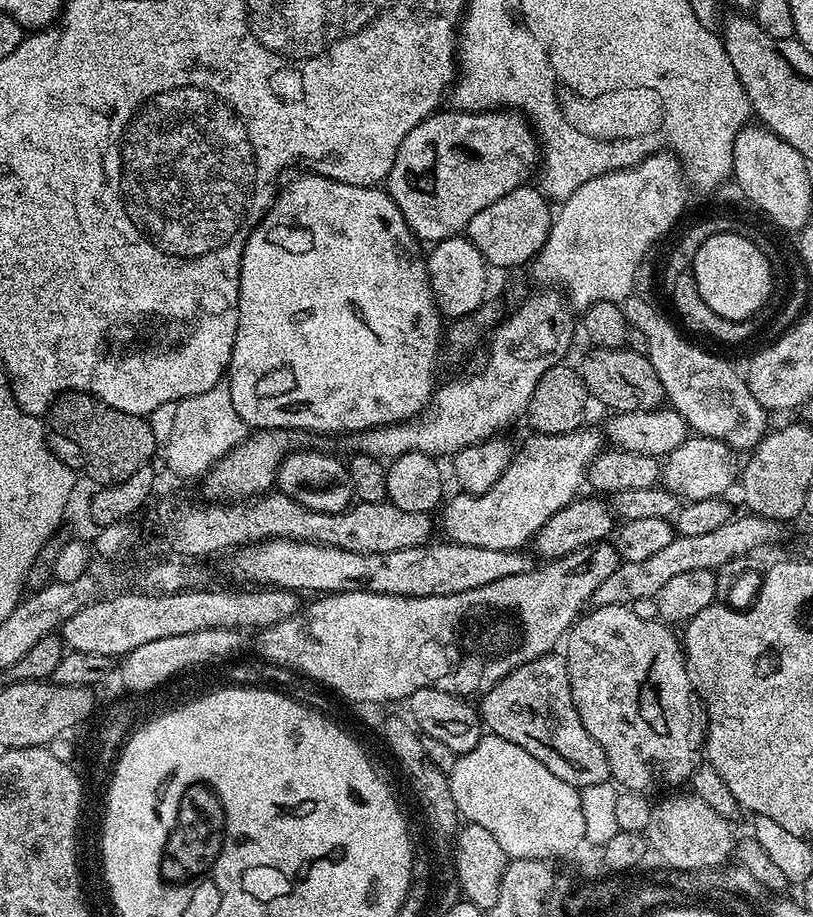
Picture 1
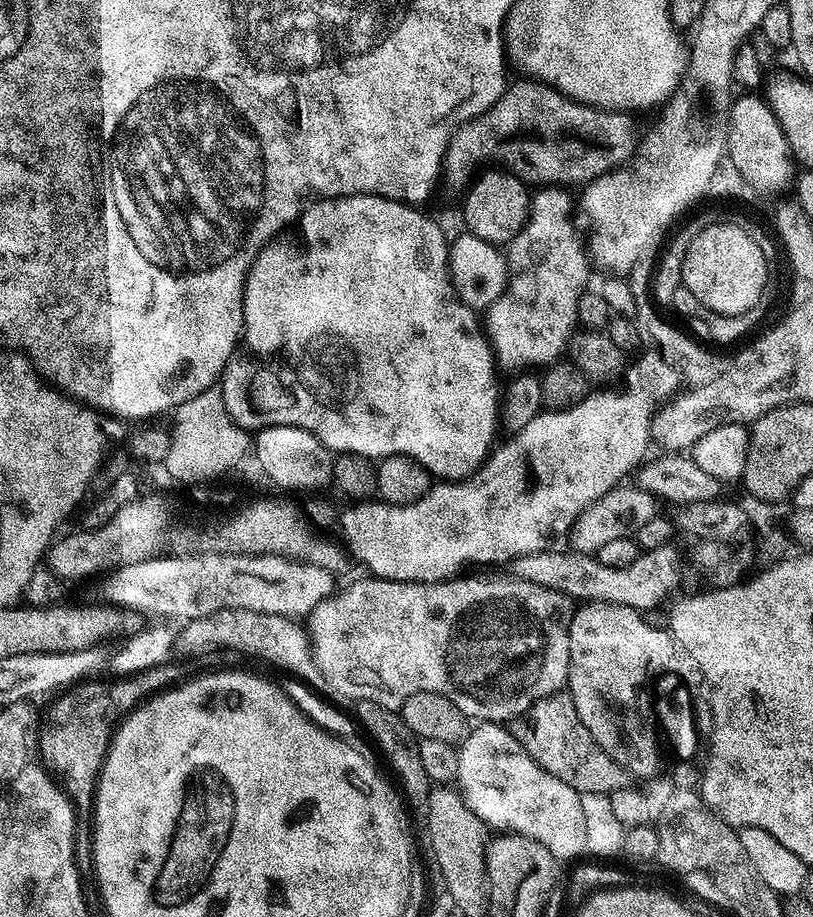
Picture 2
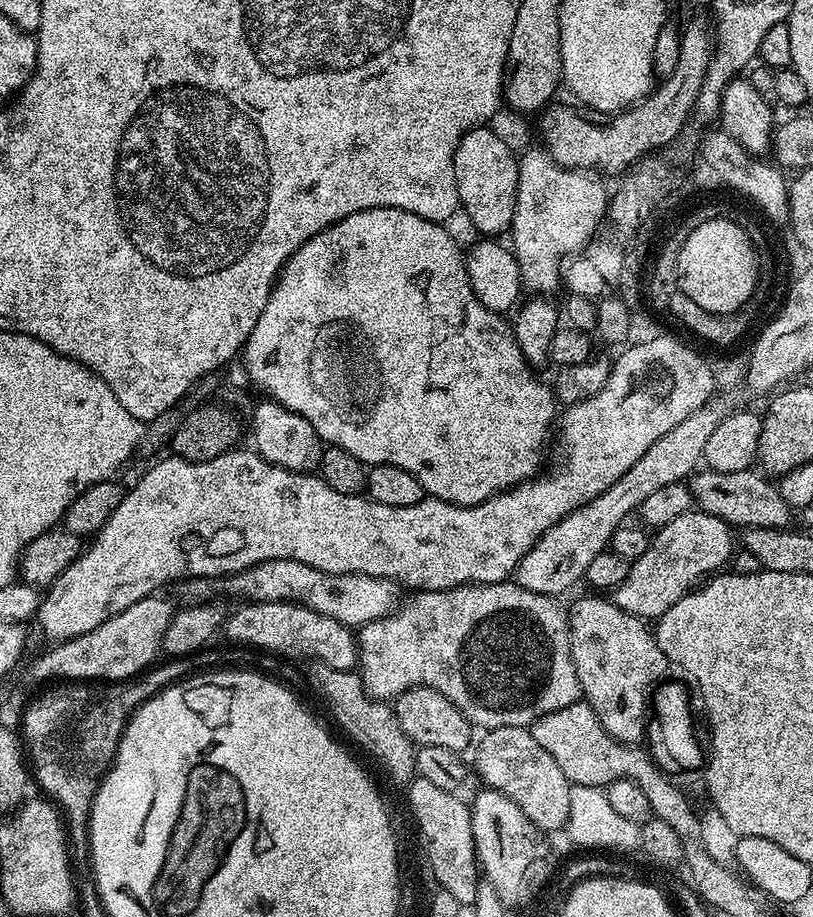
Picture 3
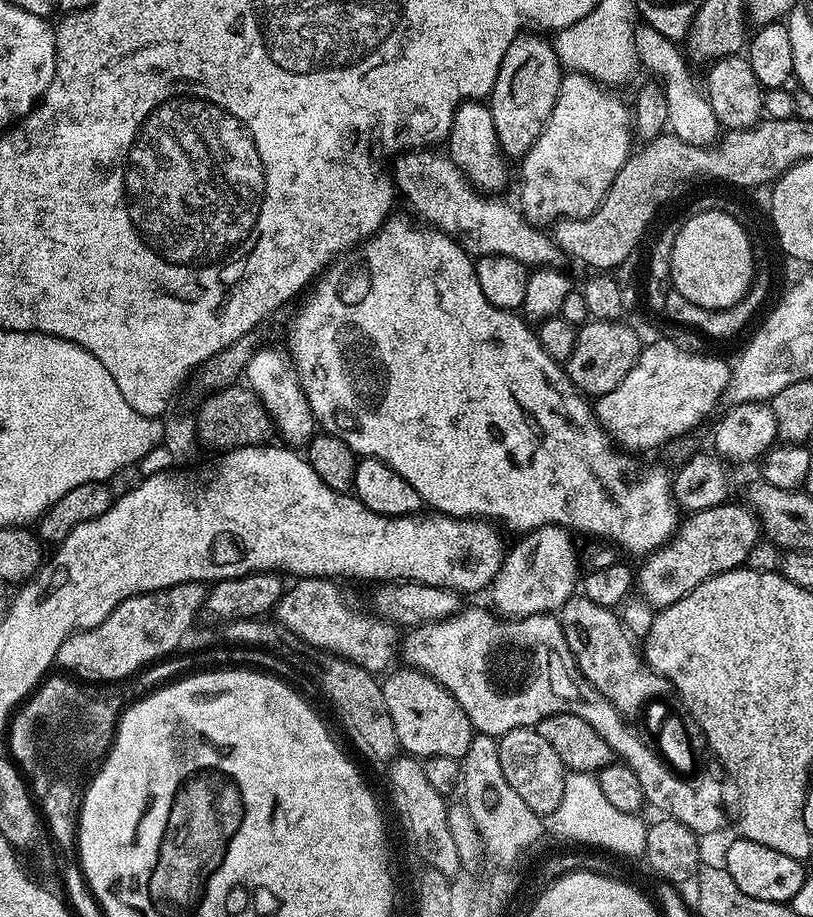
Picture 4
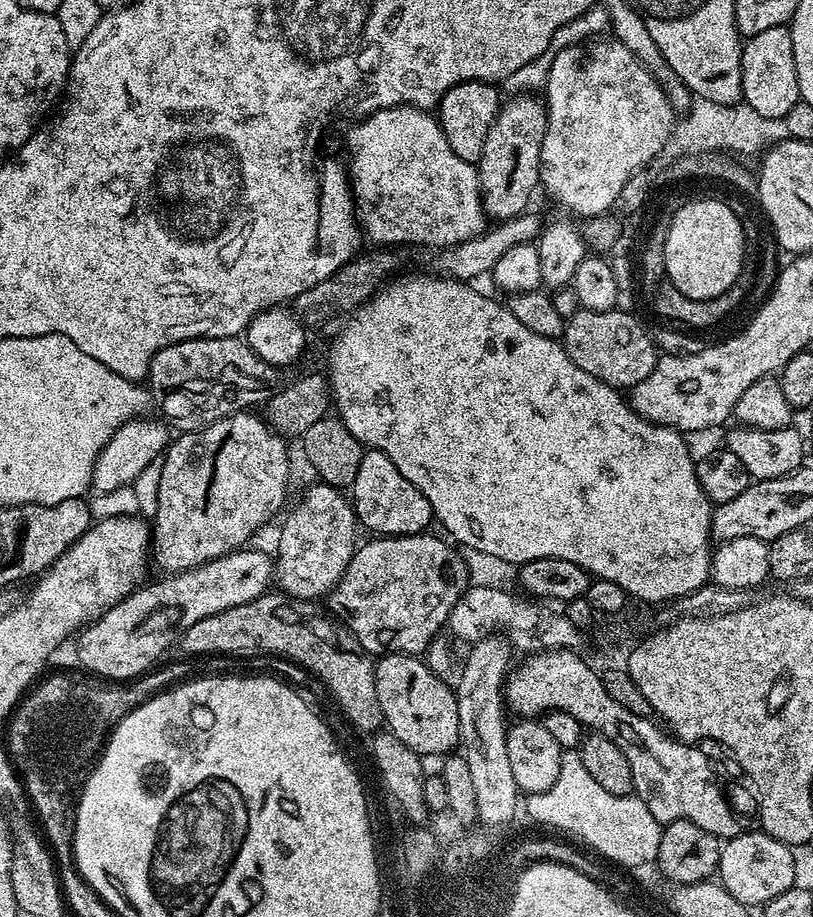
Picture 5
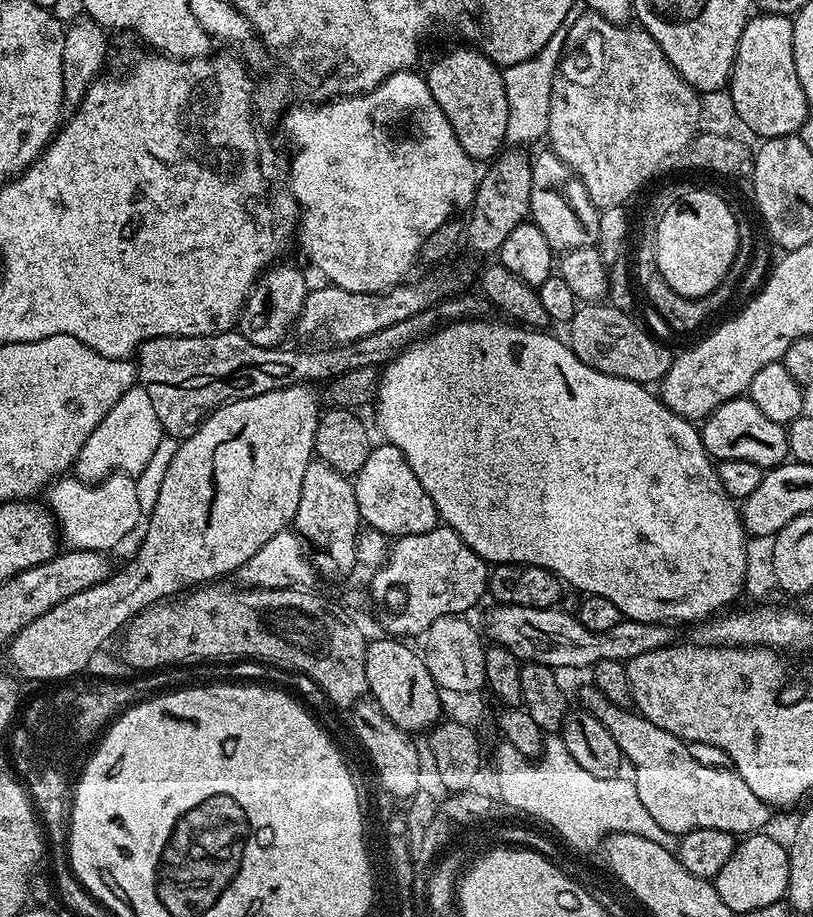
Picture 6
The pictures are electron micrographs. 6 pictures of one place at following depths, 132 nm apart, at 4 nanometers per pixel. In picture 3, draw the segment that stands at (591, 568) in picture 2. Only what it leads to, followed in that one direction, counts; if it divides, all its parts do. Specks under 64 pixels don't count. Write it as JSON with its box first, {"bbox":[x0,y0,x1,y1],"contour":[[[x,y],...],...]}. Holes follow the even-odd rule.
{"bbox":[611,510,734,622],"contour":[[[693,510],[674,518],[674,522],[651,537],[642,558],[631,561],[626,582],[619,584],[611,593],[612,603],[645,622],[655,621],[666,614],[674,602],[693,591],[705,577],[723,569],[720,567],[731,561],[734,555],[732,532],[728,523],[708,512]]]}

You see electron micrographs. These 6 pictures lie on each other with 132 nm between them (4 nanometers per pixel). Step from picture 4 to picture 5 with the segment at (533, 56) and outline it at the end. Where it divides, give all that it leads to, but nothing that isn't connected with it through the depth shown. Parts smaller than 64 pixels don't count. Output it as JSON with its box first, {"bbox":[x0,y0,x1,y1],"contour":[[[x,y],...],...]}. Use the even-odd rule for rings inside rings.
{"bbox":[478,94,548,222],"contour":[[[516,94],[512,101],[505,103],[496,120],[490,126],[486,134],[486,146],[482,146],[482,158],[478,165],[480,173],[480,198],[484,202],[484,211],[493,221],[501,222],[510,220],[529,211],[532,195],[540,184],[540,155],[542,154],[542,142],[548,129],[548,109],[545,101],[536,94]]]}

